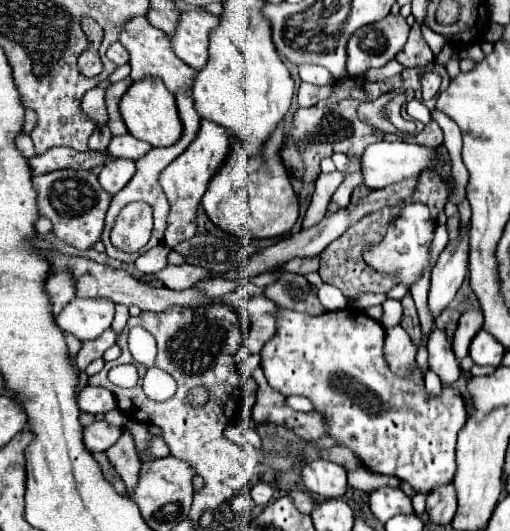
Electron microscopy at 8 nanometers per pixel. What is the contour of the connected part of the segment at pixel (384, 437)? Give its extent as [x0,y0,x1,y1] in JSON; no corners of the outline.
[260,308,468,494]

